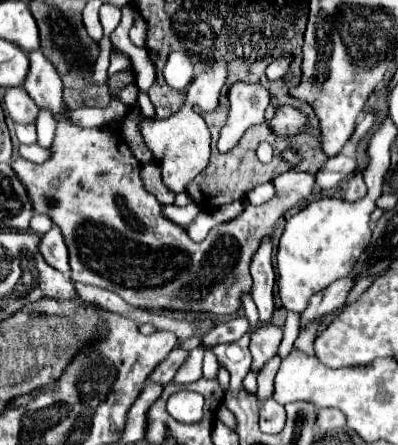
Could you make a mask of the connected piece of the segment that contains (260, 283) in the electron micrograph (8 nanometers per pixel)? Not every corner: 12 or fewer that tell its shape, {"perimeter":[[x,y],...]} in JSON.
{"perimeter":[[271,239],[253,257],[251,297],[261,323],[275,311]]}

